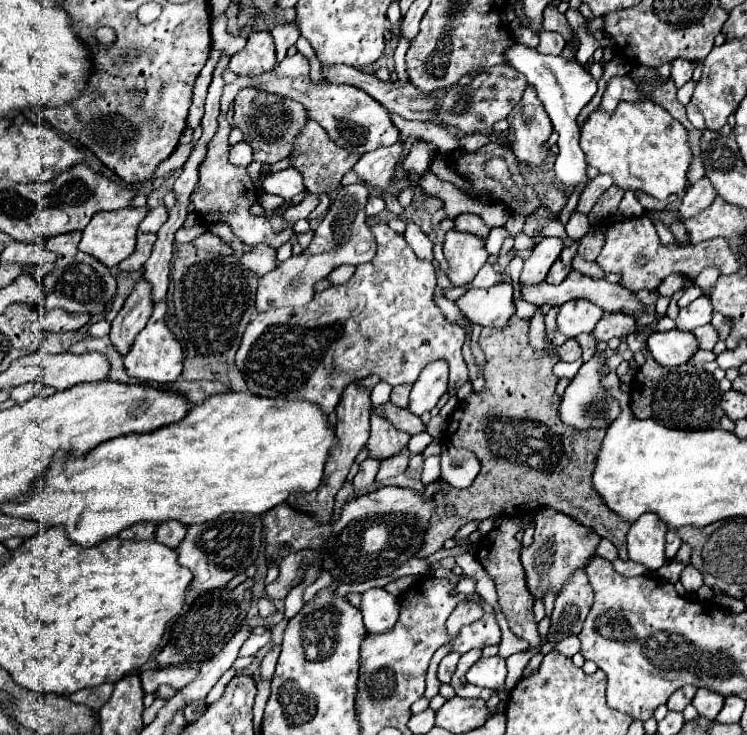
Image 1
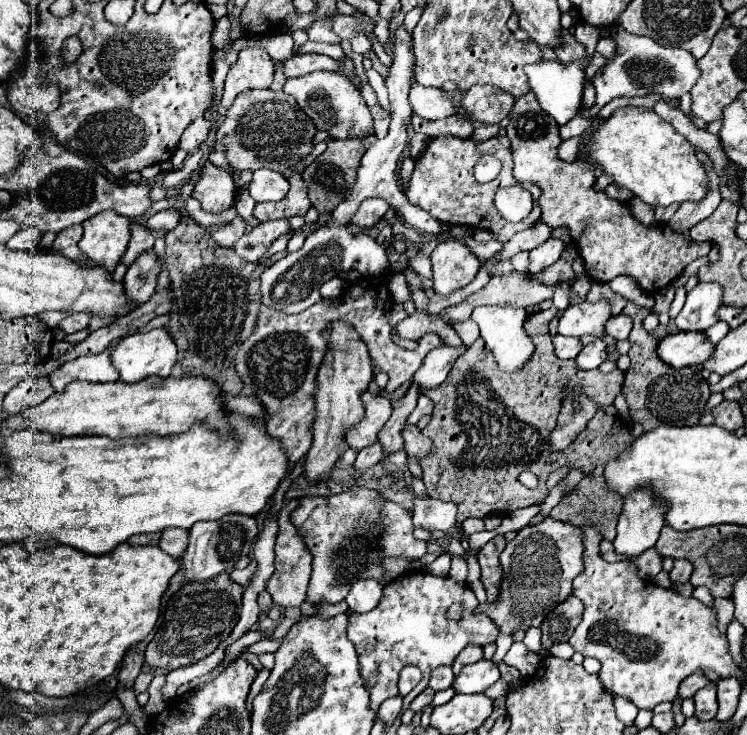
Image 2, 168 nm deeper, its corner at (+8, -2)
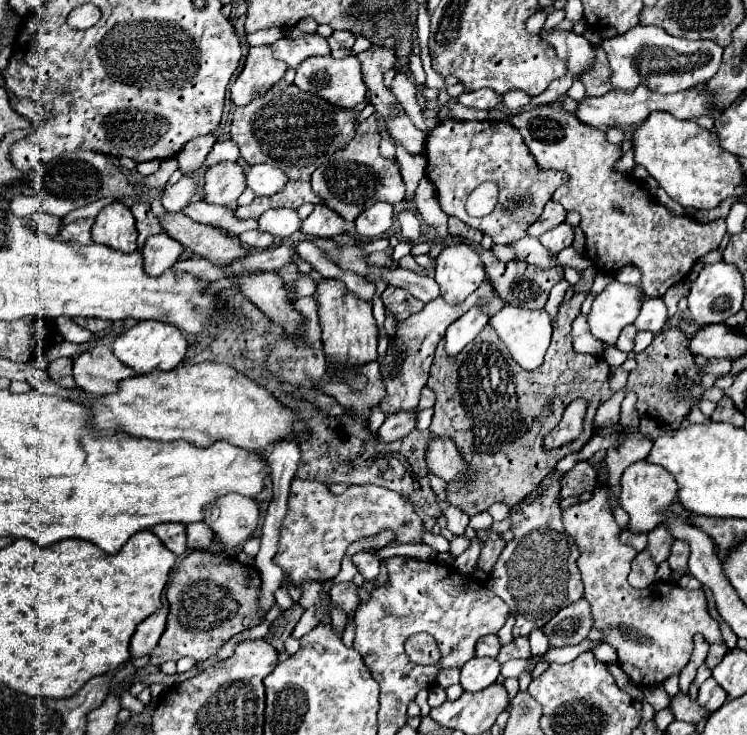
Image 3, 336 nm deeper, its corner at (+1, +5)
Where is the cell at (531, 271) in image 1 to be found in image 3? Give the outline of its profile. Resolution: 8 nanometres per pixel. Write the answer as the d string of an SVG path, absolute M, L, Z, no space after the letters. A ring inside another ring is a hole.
M561 223L561 225L557 225L555 229L551 229L551 231L547 231L545 235L541 235L539 241L541 241L541 245L543 245L551 255L557 255L559 251L563 251L565 247L571 245L571 241L573 241L573 227L567 225L567 223Z

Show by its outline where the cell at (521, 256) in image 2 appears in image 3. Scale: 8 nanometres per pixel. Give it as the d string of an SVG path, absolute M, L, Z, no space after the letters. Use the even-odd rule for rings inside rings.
M570 246L565 248L563 251L559 253L557 256L557 261L562 266L570 266L578 271L583 271L592 265L591 260L584 254L579 254L576 250Z

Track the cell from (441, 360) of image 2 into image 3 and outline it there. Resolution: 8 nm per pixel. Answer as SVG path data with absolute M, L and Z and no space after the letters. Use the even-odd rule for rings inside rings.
M469 309L465 317L457 319L453 325L449 325L445 335L445 351L449 357L455 357L467 343L471 343L479 331L487 325L489 315L481 313L479 309Z

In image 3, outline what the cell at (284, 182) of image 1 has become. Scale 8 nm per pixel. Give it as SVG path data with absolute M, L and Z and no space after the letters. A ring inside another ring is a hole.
M253 165L247 175L247 187L251 187L257 197L271 197L285 189L285 185L287 173L283 173L275 165Z

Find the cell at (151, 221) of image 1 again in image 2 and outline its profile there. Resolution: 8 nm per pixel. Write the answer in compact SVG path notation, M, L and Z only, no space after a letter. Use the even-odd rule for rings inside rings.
M172 208L172 210L164 210L164 212L158 212L158 214L150 216L146 226L154 232L170 232L174 226L180 224L180 220L182 220L180 210Z

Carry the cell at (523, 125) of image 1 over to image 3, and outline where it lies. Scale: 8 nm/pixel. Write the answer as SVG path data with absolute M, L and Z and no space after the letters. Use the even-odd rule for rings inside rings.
M557 99L553 103L547 105L537 105L535 109L523 111L519 115L507 115L501 111L489 111L490 121L508 121L513 123L519 133L523 135L525 145L529 147L529 151L533 153L533 159L537 163L539 169L557 169L557 171L565 171L569 175L569 181L565 185L561 185L555 193L553 193L553 201L561 203L567 211L577 211L581 215L581 229L587 237L585 241L585 255L591 259L591 263L601 271L601 273L617 273L619 269L623 269L625 265L635 265L641 269L643 277L643 289L647 297L663 297L663 293L683 281L687 277L687 273L691 271L691 267L695 265L695 261L699 261L705 253L715 251L721 243L721 239L725 237L725 221L713 221L713 223L697 223L685 215L673 215L669 209L665 209L663 205L659 205L657 201L649 199L649 193L645 193L645 189L641 187L641 183L627 175L621 175L615 171L615 161L621 157L621 147L619 145L611 145L605 139L605 133L601 133L601 129L589 127L585 123L581 123L573 113L563 109L563 101Z

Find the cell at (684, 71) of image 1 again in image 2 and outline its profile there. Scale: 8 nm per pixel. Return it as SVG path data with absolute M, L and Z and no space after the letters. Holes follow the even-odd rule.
M618 28L614 58L606 60L606 64L592 78L592 84L596 88L594 110L600 110L618 96L646 96L650 92L656 92L666 98L680 98L682 94L692 90L698 78L700 68L690 52L682 48L666 48L654 42L650 36L634 36Z

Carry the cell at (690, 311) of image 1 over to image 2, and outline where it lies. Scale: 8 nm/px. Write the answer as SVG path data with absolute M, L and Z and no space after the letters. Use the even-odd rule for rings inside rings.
M698 282L686 298L682 312L676 316L678 330L706 330L718 322L718 308L722 306L722 286Z

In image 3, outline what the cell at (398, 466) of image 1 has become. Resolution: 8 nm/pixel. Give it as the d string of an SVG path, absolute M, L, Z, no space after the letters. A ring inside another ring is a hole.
M485 279L481 283L481 287L473 295L469 295L463 303L449 305L443 297L437 297L437 299L429 301L421 309L421 313L397 323L395 339L401 337L401 341L395 341L393 351L387 351L387 357L381 363L381 375L383 375L385 387L387 387L387 395L385 395L383 403L381 403L381 411L385 415L393 415L393 413L401 413L401 411L407 411L407 413L417 411L421 389L427 385L427 377L429 377L429 367L431 367L431 361L433 361L435 345L445 337L447 327L453 321L457 321L463 313L467 313L471 307L477 307L479 301L483 301L481 311L487 313L487 315L493 315L495 311L503 309L503 305L505 305L505 301L495 293L495 289L489 283L489 279Z

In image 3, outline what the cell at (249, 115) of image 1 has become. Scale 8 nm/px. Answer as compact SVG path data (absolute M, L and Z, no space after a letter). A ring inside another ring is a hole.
M279 81L265 95L257 97L245 107L235 107L231 121L231 139L237 143L241 157L247 163L271 163L289 175L287 187L275 197L255 197L251 205L239 207L235 211L237 219L261 217L263 211L273 207L301 207L303 203L321 203L321 199L311 191L311 173L317 165L329 161L331 153L345 147L355 135L355 115L353 111L337 109L325 99L301 91L295 85Z

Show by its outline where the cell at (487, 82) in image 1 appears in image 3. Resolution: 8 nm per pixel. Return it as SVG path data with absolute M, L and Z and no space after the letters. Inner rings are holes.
M511 89L511 91L507 91L507 93L503 95L503 105L515 113L515 111L519 111L523 105L527 105L529 99L531 99L531 97L529 97L527 93L517 91L517 89Z

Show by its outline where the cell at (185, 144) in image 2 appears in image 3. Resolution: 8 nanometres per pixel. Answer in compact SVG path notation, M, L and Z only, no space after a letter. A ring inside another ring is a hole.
M199 135L195 139L191 139L179 153L177 153L177 161L179 161L179 169L181 171L193 171L199 169L207 157L207 153L211 151L211 147L215 145L215 135Z

